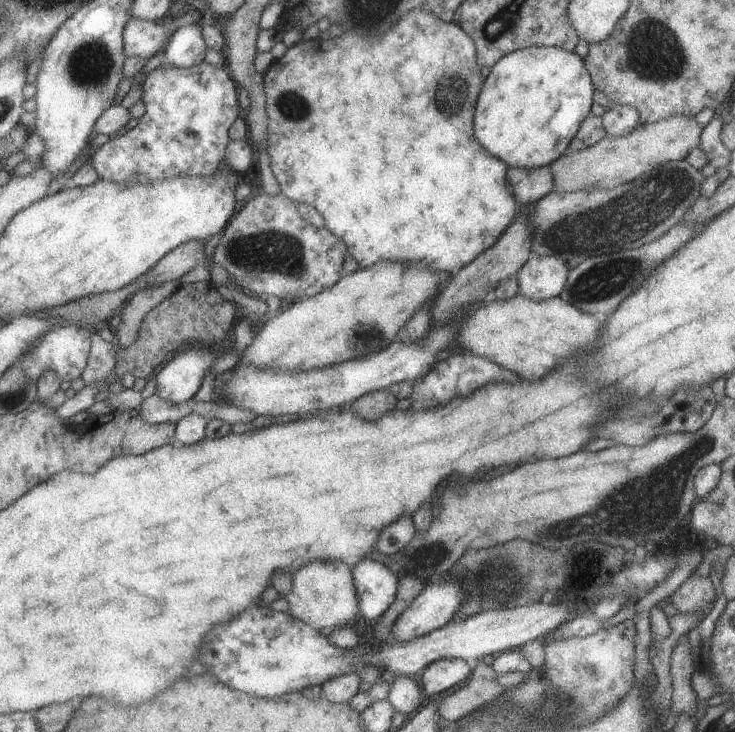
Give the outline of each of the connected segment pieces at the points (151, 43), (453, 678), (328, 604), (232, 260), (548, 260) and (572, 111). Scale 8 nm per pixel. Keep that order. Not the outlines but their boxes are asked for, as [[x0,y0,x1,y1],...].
[[124,8,203,60],[417,658,471,698],[284,560,361,630],[210,193,346,300],[515,255,568,302],[473,47,594,168]]

